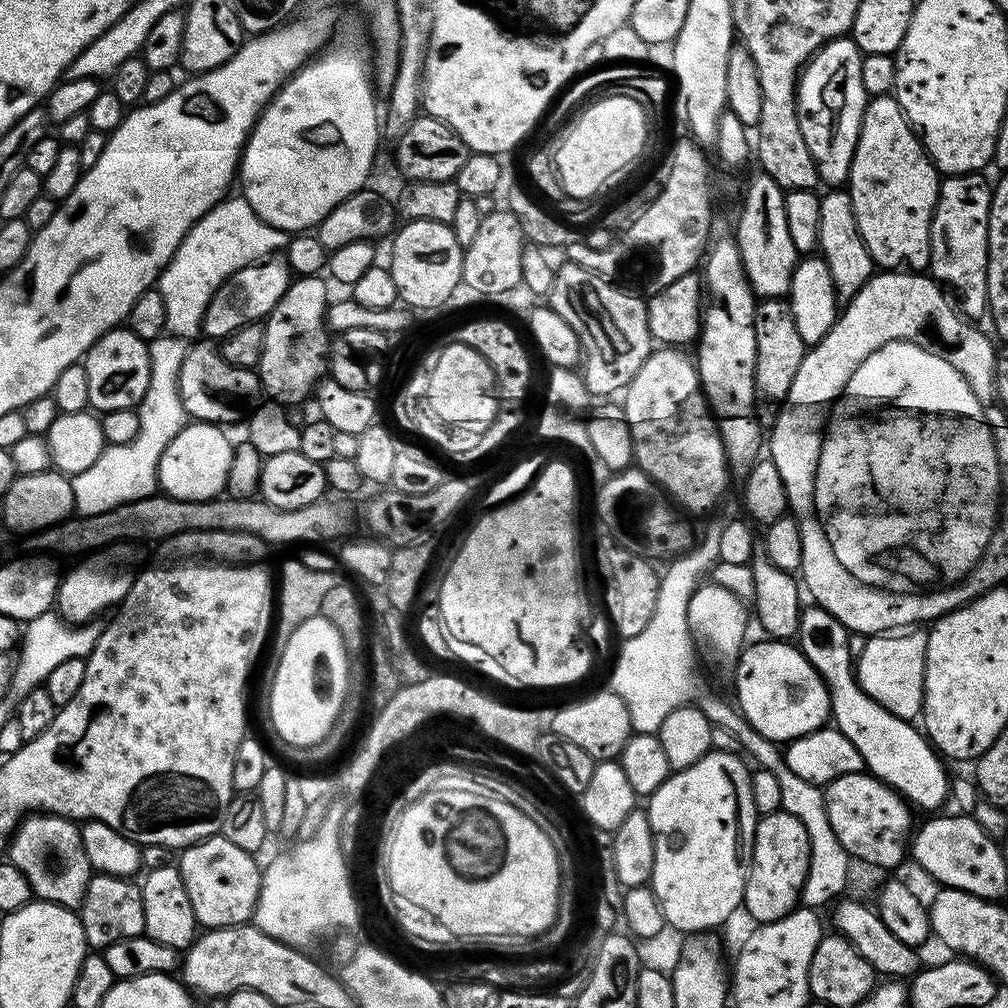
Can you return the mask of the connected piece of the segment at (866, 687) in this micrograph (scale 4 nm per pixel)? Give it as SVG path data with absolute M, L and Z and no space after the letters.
M908 630L903 634L877 634L867 637L863 643L864 649L861 652L859 649L854 660L856 683L870 699L878 702L890 714L909 722L915 721L924 706L927 631Z

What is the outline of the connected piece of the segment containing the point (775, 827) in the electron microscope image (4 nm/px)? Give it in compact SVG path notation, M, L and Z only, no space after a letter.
M777 810L761 815L756 822L756 834L751 837L752 864L748 868L748 880L744 884L743 911L748 911L753 916L753 921L767 922L770 920L781 920L793 911L801 903L802 889L808 877L808 867L812 857L810 838L806 834L806 826L794 818L787 810Z

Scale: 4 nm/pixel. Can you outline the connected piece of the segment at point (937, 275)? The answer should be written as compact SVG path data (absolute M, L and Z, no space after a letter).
M983 175L948 176L941 179L940 199L932 213L932 241L930 242L930 275L945 289L956 291L954 303L961 316L976 322L989 311L988 306L988 208L992 204L993 189L983 180Z

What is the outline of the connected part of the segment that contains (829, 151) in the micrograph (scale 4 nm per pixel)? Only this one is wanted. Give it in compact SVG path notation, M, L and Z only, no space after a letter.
M851 38L831 40L804 65L796 82L798 127L802 130L802 138L806 138L806 146L810 146L821 181L828 186L847 185L852 169L864 107L870 99L862 86L863 61L860 47Z

